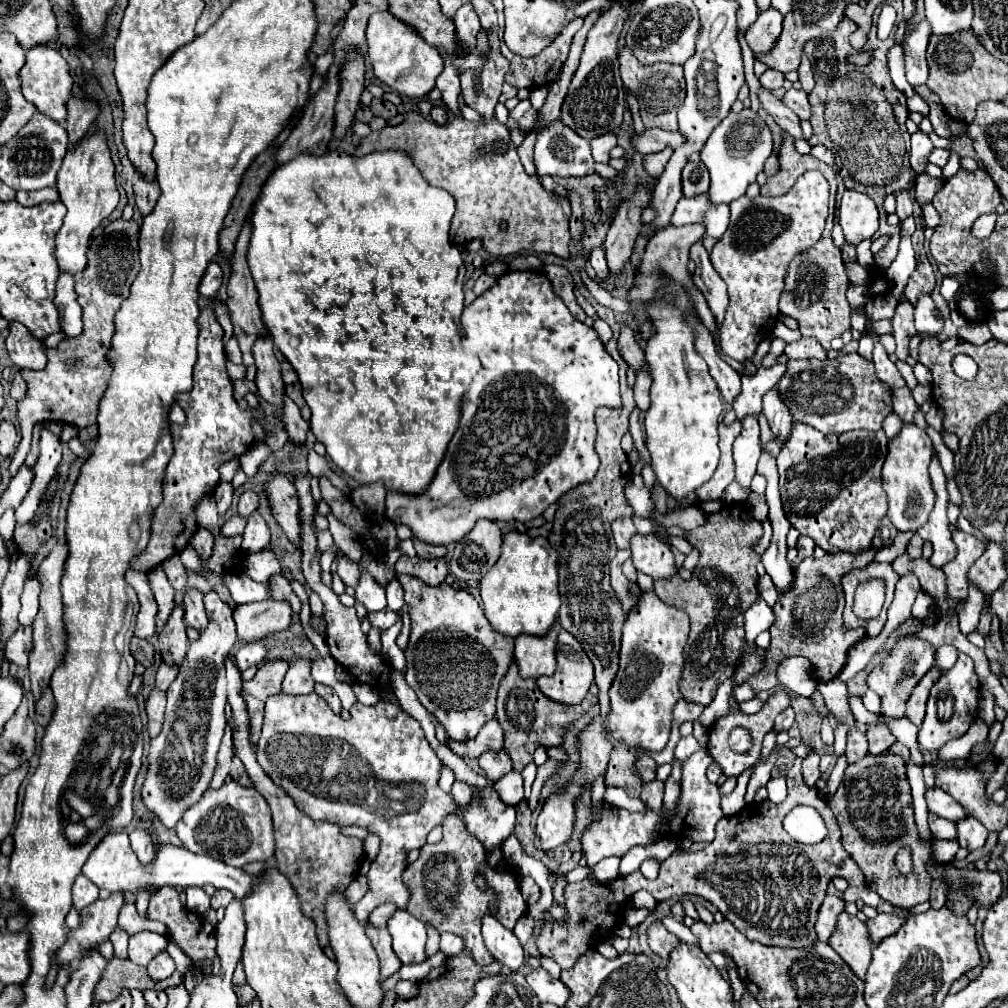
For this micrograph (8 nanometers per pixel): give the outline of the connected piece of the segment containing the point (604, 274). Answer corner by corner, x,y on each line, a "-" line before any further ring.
594,248
594,250
592,250
592,254
590,254
590,264
592,264
592,268
596,270
596,276
598,276
600,280
608,278
610,270
608,270
608,264
606,264
604,250
602,250
602,248

